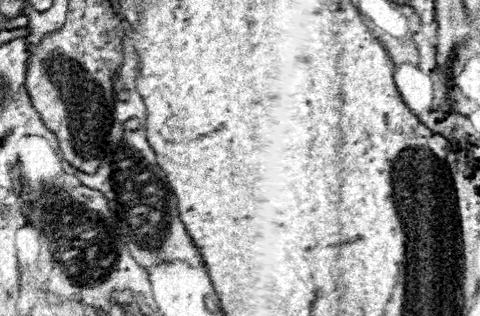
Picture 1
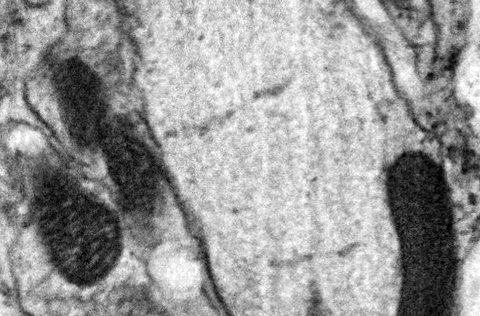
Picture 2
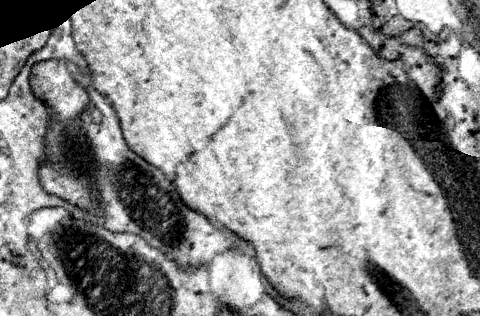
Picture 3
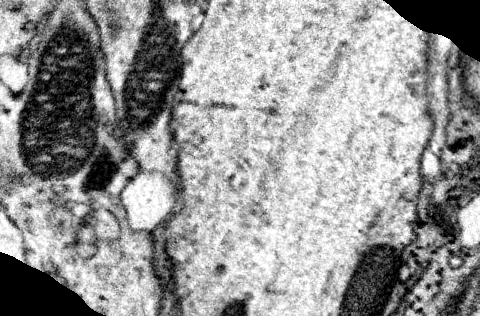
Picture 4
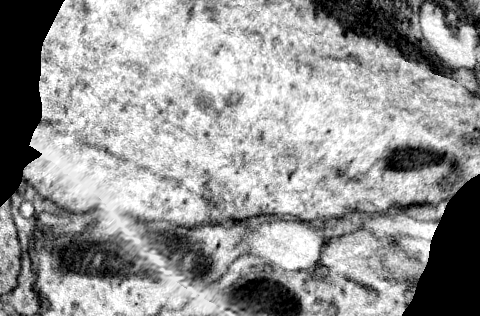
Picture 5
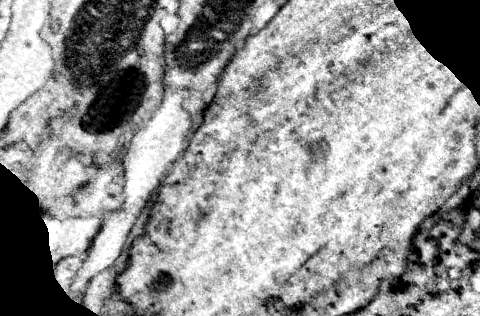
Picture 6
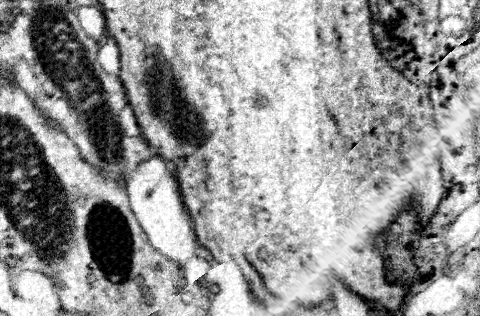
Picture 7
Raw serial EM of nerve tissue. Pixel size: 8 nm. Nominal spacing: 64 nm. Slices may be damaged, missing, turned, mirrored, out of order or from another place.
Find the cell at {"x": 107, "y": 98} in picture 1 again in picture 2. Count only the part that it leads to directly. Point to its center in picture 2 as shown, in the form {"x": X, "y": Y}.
{"x": 66, "y": 89}

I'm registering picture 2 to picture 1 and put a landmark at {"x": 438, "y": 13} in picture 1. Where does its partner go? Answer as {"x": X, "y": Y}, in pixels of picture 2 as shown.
{"x": 438, "y": 18}

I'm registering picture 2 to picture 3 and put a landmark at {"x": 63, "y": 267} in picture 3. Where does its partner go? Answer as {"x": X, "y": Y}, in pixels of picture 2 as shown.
{"x": 29, "y": 188}

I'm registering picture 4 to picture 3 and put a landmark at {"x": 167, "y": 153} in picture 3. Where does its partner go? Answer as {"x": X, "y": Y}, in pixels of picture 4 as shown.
{"x": 197, "y": 83}

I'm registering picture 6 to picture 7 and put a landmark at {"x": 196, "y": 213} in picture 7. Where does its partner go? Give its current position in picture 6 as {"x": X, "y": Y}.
{"x": 189, "y": 154}

